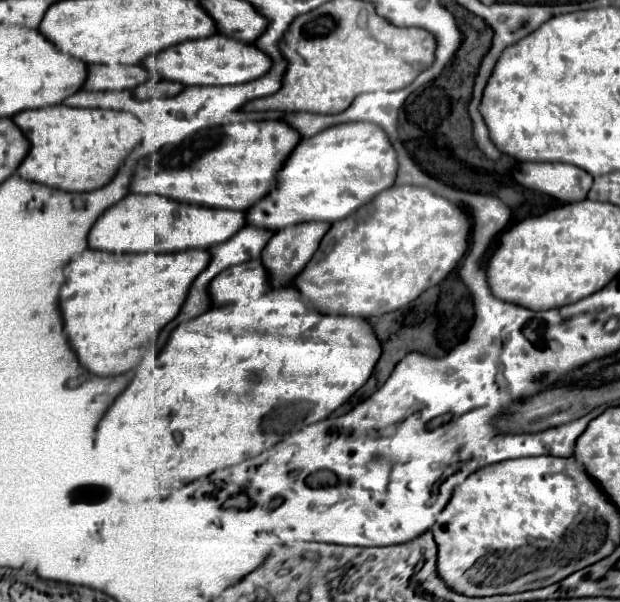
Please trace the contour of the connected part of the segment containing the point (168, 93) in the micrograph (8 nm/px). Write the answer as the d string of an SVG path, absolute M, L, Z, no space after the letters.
M146 81L134 89L136 99L152 99L152 97L174 97L184 89L180 83L172 81Z

